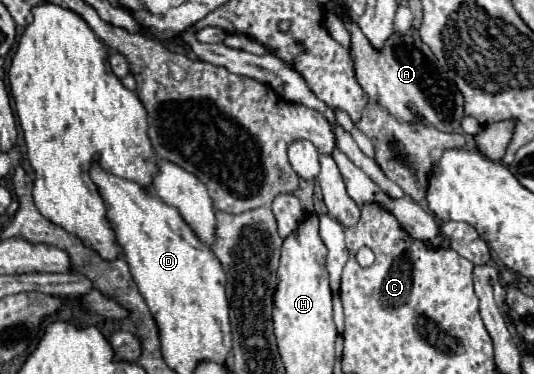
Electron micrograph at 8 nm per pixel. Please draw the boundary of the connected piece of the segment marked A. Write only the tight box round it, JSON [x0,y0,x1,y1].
[344,18,464,132]

